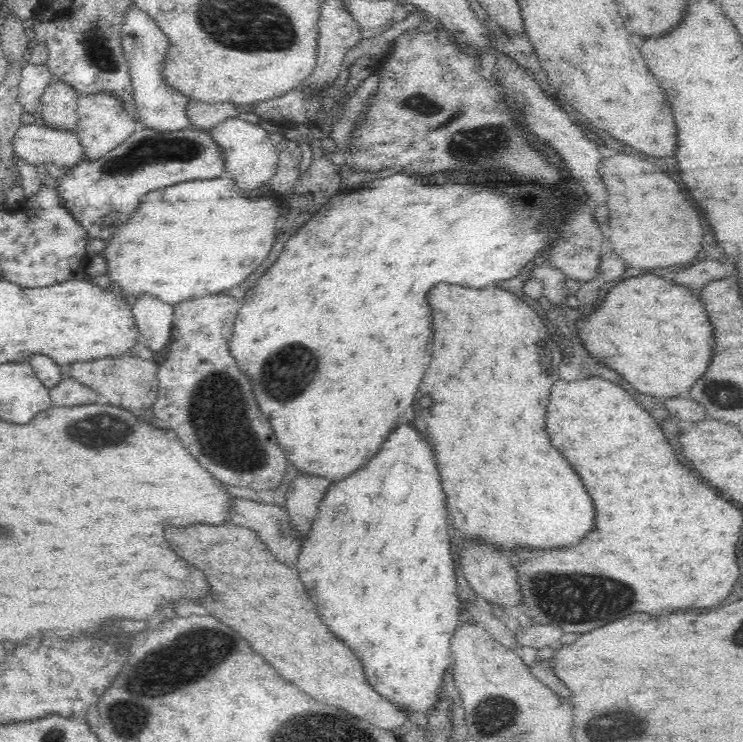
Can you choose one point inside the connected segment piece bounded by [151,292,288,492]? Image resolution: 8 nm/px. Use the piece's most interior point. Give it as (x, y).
(202, 395)

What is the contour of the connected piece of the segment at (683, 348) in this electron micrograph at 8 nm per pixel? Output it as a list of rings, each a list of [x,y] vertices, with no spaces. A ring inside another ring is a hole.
[[[646,273],[630,277],[630,280],[619,280],[618,286],[608,292],[604,304],[588,320],[580,322],[580,338],[592,356],[616,370],[638,392],[654,398],[670,398],[688,392],[708,370],[712,360],[714,328],[708,320],[704,304],[694,292],[674,284],[674,280],[670,282],[668,278]]]

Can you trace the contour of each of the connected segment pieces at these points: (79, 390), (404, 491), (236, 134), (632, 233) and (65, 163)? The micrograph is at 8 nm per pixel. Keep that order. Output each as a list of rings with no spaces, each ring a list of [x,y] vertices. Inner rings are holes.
[[[64,375],[58,386],[50,389],[50,400],[54,407],[71,407],[96,404],[102,401],[102,398],[96,391],[84,386],[78,380]]]
[[[400,424],[396,430],[390,432],[386,442],[380,446],[380,450],[374,454],[374,458],[366,462],[366,466],[358,468],[354,474],[346,476],[340,482],[331,483],[320,503],[317,517],[304,538],[296,565],[312,602],[318,606],[316,610],[318,610],[320,618],[324,618],[322,622],[338,638],[342,638],[342,642],[346,642],[346,646],[350,646],[358,654],[358,658],[364,664],[366,678],[374,686],[374,690],[378,690],[382,696],[390,698],[390,702],[406,706],[410,712],[409,720],[417,713],[424,713],[428,718],[434,712],[436,702],[440,700],[438,690],[443,688],[444,672],[452,662],[451,642],[460,624],[461,605],[458,593],[456,593],[456,572],[454,571],[456,564],[454,564],[454,556],[452,556],[452,544],[450,544],[448,520],[446,520],[446,494],[442,490],[436,456],[432,454],[432,448],[426,442],[426,438],[422,438],[422,434],[412,424]]]
[[[230,117],[209,130],[214,141],[220,145],[226,170],[223,176],[230,176],[246,195],[257,194],[260,187],[266,187],[274,176],[279,161],[278,145],[270,139],[270,133],[262,128],[259,123],[253,124],[239,117]]]
[[[624,154],[610,156],[602,160],[600,174],[608,186],[610,198],[609,242],[616,255],[626,266],[646,270],[646,268],[668,268],[676,264],[686,264],[696,258],[702,248],[704,228],[698,210],[688,202],[684,190],[664,172],[628,176],[620,170],[620,158]]]
[[[22,125],[14,136],[16,159],[27,163],[56,164],[68,170],[84,160],[84,147],[76,135],[76,130],[58,130],[48,125]]]

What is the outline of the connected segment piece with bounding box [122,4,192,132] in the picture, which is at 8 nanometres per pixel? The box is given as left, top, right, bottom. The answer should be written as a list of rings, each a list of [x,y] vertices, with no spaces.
[[[135,4],[126,10],[126,18],[122,20],[122,46],[128,61],[135,100],[135,117],[139,124],[156,132],[174,132],[190,128],[186,106],[192,100],[188,95],[178,93],[160,75],[166,60],[166,50],[170,48],[170,40],[168,36],[164,36],[162,30],[158,30],[156,21]]]

